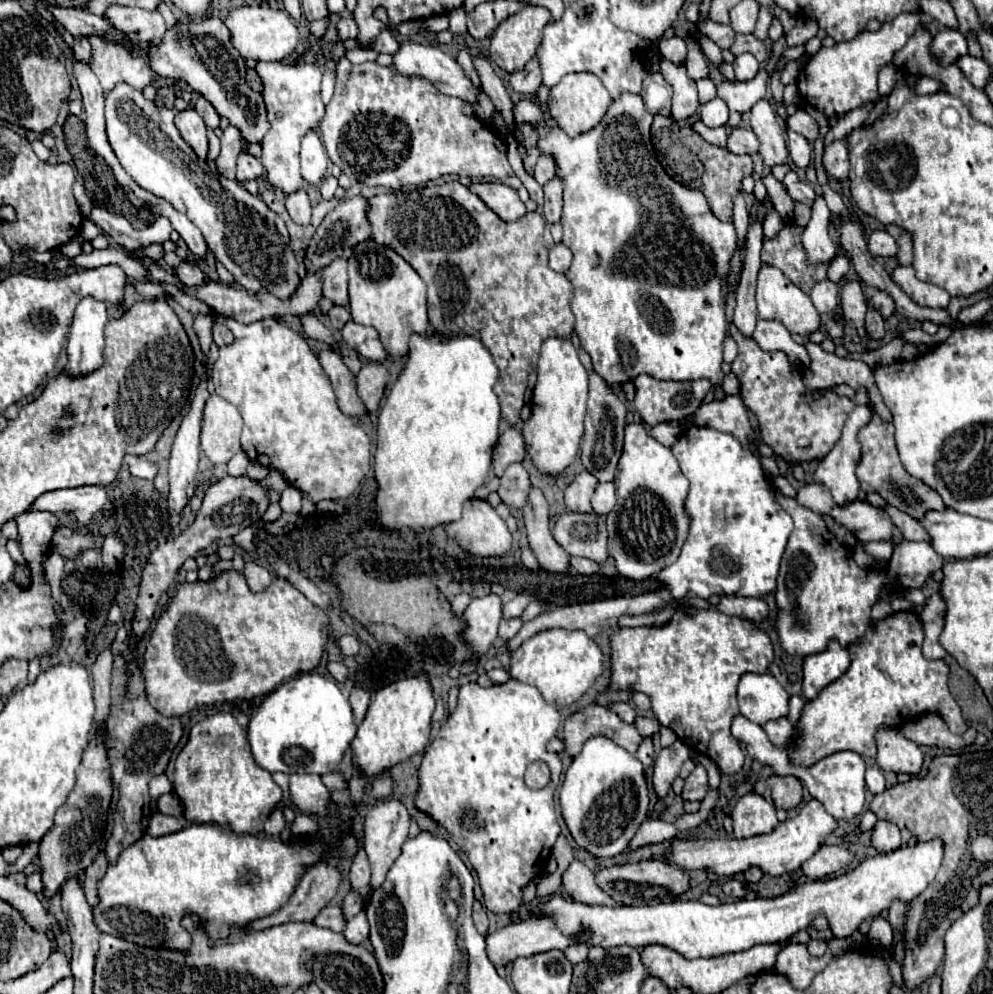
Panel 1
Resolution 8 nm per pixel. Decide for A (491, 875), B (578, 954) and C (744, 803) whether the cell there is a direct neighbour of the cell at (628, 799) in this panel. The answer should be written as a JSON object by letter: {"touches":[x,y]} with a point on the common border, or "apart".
{"A":{"touches":[558,788]},"B":"apart","C":"apart"}

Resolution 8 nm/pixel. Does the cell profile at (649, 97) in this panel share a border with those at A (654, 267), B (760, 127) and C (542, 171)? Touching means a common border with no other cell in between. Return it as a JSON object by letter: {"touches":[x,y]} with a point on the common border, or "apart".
{"A":{"touches":[645,106]},"B":"apart","C":"apart"}

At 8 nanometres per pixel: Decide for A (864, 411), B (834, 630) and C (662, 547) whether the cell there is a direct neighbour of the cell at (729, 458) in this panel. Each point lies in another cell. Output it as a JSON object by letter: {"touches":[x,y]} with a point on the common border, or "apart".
{"A":"apart","B":{"touches":[788,536]},"C":{"touches":[686,510]}}

